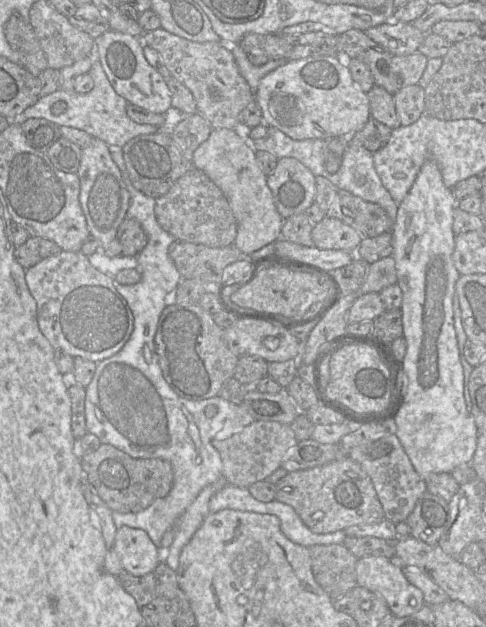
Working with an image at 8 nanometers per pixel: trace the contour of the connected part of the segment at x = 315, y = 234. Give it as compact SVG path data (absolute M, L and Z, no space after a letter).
M325 216L313 224L311 238L318 249L355 252L362 240L361 235L339 219Z

